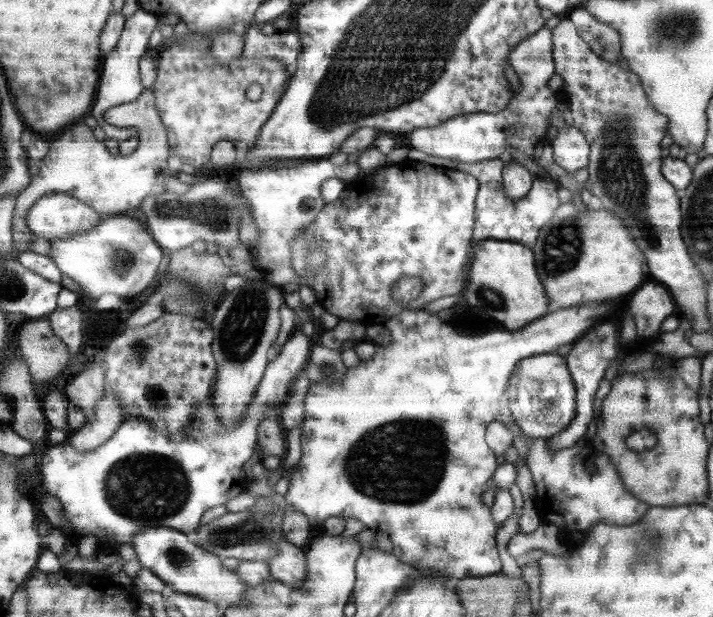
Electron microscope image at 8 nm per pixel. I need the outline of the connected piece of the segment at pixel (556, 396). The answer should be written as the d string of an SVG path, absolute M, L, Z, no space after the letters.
M556 353L524 358L511 376L505 405L510 408L514 424L526 439L550 439L562 433L576 414L576 388L565 358Z

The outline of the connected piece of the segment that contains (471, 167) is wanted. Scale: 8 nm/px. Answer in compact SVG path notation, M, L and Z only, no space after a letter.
M500 159L486 160L476 164L468 162L456 162L454 168L459 171L474 175L479 179L479 192L475 200L475 242L486 239L496 239L497 241L518 242L522 246L528 246L532 249L539 240L539 233L555 218L555 213L561 208L560 196L558 190L561 184L553 177L534 178L532 186L526 196L513 199L504 186L504 165Z

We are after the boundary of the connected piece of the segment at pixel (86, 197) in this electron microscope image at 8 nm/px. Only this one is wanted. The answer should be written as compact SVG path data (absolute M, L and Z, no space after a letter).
M153 87L145 88L136 100L108 108L104 114L108 124L118 128L135 128L139 138L138 148L128 154L112 156L102 142L98 142L86 124L70 126L60 138L50 142L50 150L41 161L38 174L31 178L30 185L23 188L16 197L13 214L13 247L19 253L28 250L31 230L27 228L27 212L31 204L50 193L64 193L85 202L96 212L118 214L138 209L144 197L166 191L166 180L174 172L168 170L168 139L164 124L156 106Z

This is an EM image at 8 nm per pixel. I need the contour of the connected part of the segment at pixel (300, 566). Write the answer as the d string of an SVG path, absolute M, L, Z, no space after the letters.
M281 537L277 546L276 556L273 556L268 564L272 570L272 577L286 586L303 586L307 579L306 551L290 544Z

